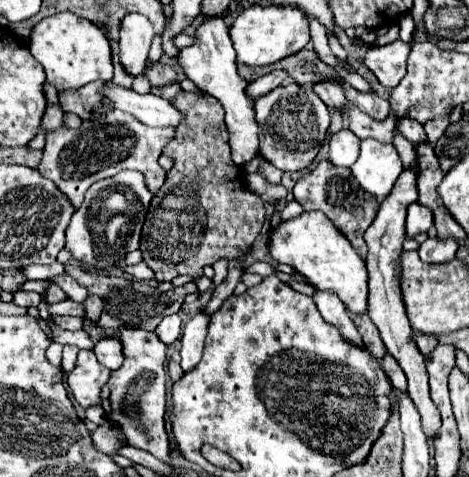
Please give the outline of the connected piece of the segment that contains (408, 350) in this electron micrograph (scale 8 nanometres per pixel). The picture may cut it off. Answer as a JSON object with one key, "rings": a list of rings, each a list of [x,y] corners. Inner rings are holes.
{"rings":[[[414,165],[406,171],[402,171],[398,183],[394,183],[390,195],[380,203],[378,215],[374,223],[366,229],[364,239],[368,245],[368,257],[366,257],[366,269],[368,269],[368,315],[372,323],[378,327],[380,337],[388,349],[388,353],[400,363],[408,377],[408,395],[414,401],[420,417],[422,417],[422,427],[428,437],[434,437],[438,431],[440,415],[438,409],[434,407],[430,399],[430,389],[428,389],[428,379],[426,379],[426,363],[422,353],[416,347],[416,341],[412,337],[412,327],[408,323],[404,303],[398,295],[398,275],[400,275],[400,253],[402,253],[402,243],[406,239],[404,233],[404,219],[406,219],[406,209],[410,203],[418,199],[418,189],[416,189],[416,179],[414,179]]]}

